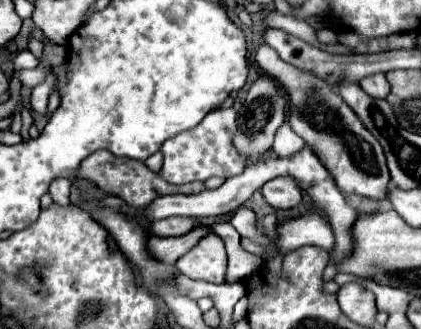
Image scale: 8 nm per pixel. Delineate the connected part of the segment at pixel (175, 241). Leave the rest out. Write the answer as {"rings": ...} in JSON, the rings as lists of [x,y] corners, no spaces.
{"rings":[[[197,226],[185,236],[175,236],[175,238],[159,238],[159,236],[149,236],[147,240],[147,252],[151,254],[153,260],[163,262],[163,264],[175,264],[177,256],[183,256],[201,236],[209,232],[207,226]]]}

